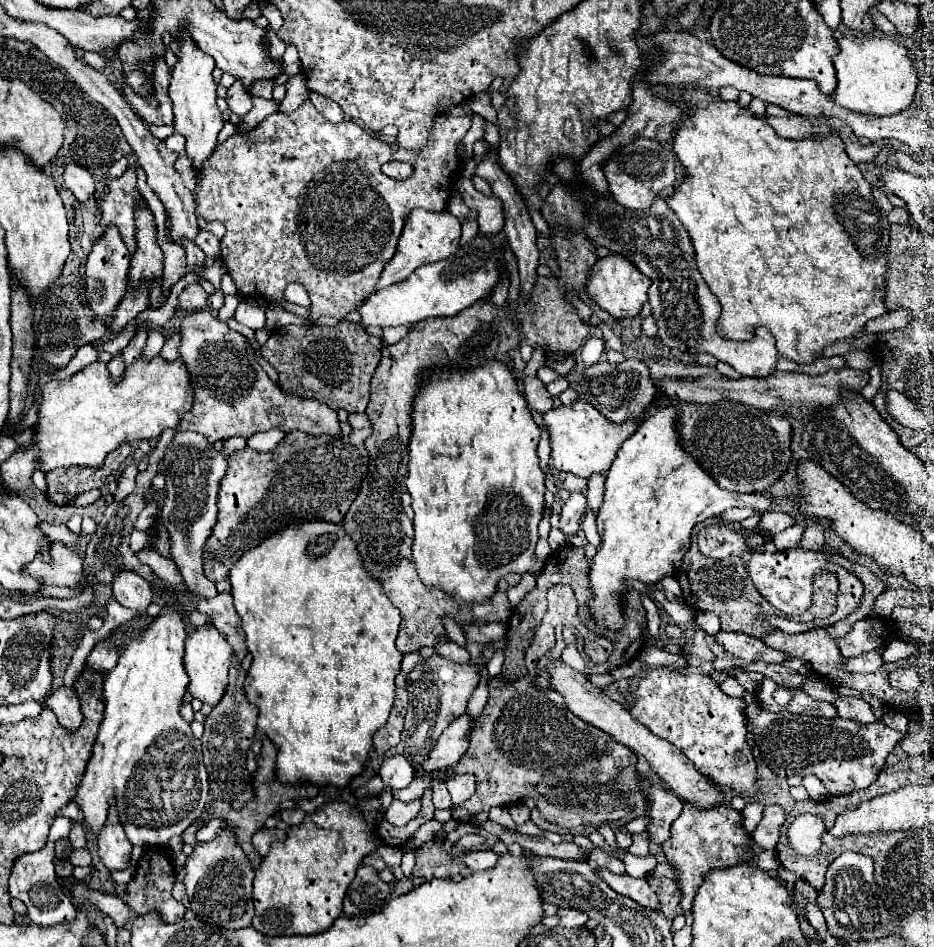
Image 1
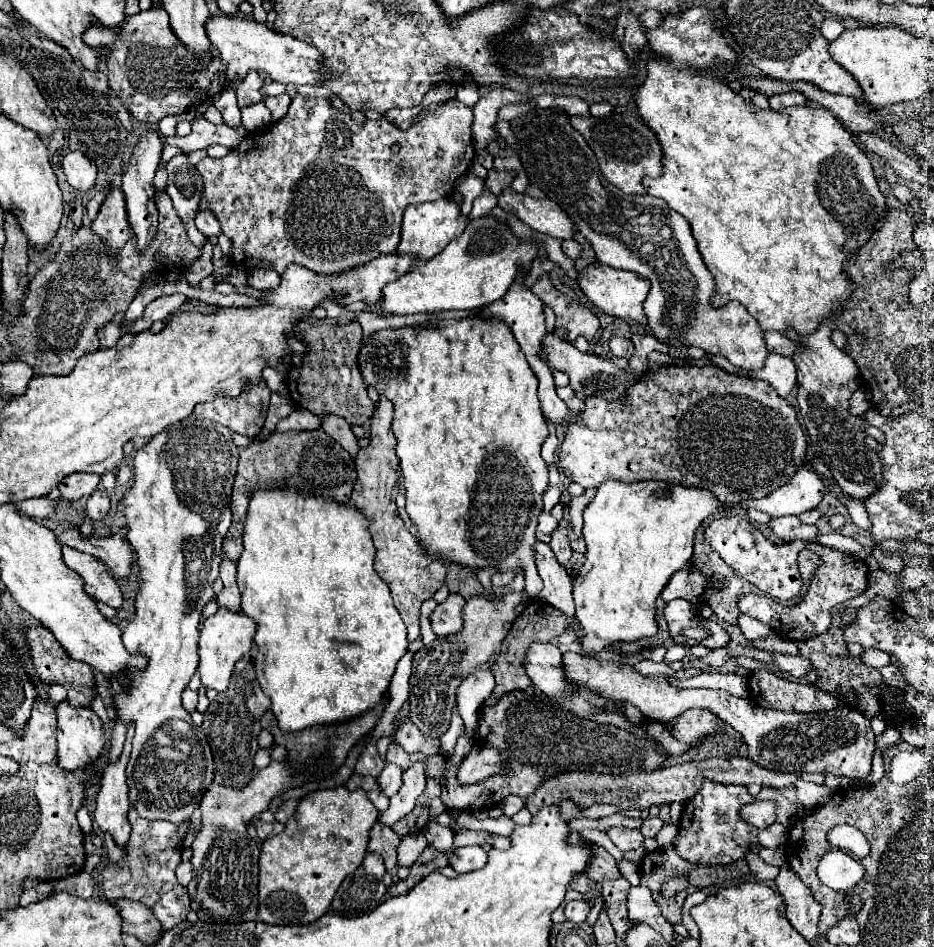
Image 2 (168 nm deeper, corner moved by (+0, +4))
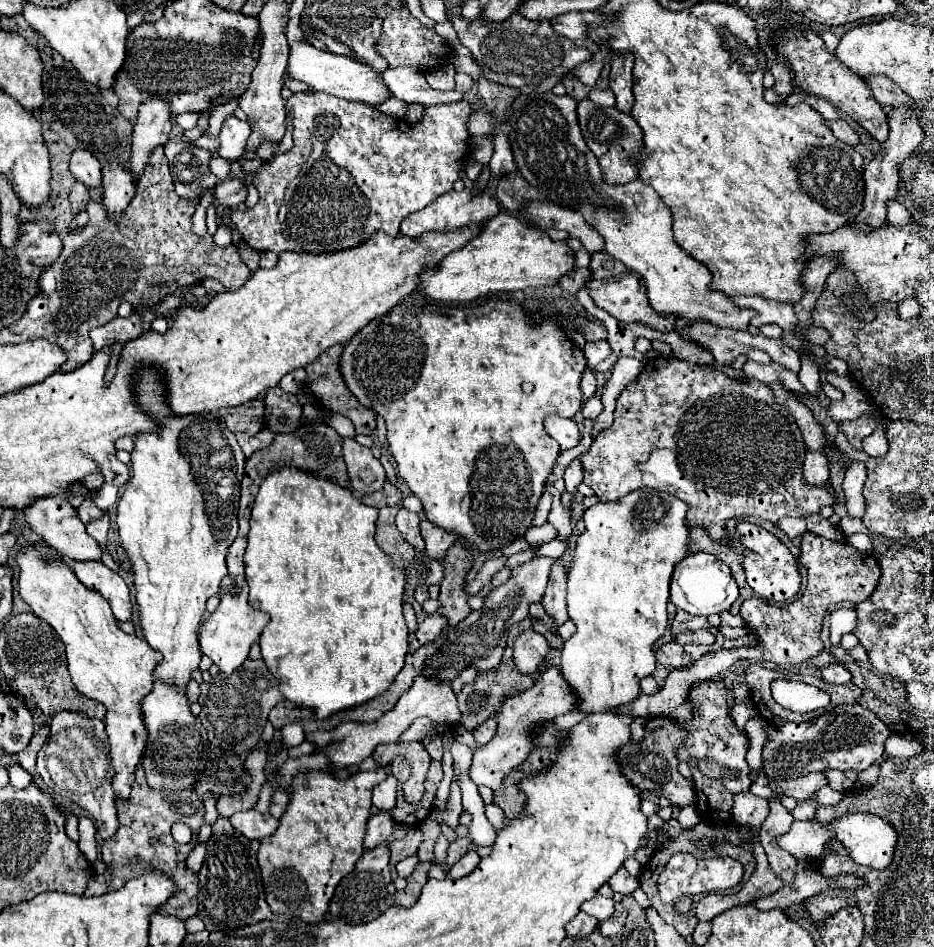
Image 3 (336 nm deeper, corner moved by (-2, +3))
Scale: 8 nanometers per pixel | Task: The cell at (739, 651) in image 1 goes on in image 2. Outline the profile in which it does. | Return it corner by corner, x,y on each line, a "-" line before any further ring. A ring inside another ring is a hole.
774,653
772,659
774,659
776,667
780,667
786,673
790,673
792,677
806,677
810,673
810,669
812,669
812,663
808,659
804,659
802,655

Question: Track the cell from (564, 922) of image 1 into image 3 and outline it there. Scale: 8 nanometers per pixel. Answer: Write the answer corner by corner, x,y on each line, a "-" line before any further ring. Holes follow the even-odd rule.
594,896
592,900
584,902
580,910
586,912
588,916
594,916
596,920
606,920
614,912
614,900
612,898
604,898
604,896

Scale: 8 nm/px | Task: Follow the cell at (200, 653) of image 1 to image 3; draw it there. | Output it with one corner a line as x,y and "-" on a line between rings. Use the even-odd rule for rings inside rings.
226,576
220,584
220,596
222,596
222,602
216,608
216,612
202,622
198,640
200,640
202,654
206,654
220,668
220,672
228,676
248,658
250,646
260,638
264,626
270,622
270,616
260,610
254,610
248,604
248,584
244,576
240,578

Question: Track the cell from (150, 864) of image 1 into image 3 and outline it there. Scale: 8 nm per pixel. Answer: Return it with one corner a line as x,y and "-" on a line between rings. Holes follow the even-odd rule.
138,766
136,768
136,780
132,784
132,792
128,802
120,802
116,800
116,808
118,808
118,820
120,826
116,830
116,836
112,836
110,840
104,840
102,844
102,860
108,868
108,880
110,880
110,890
120,890
128,880
144,876
148,872
160,870
164,872
172,882
174,882
174,896
170,896
170,900
166,900
158,912
164,916
176,916
176,918
188,918
194,916
198,912
198,902
196,902
196,894
198,894
198,878
196,874
188,872
184,866
186,856
192,852
192,848
198,844
198,830
202,826
202,816
204,816
204,806
200,802
200,798
196,796
196,792
180,792
176,794
176,798
180,798
184,804
192,804
196,808
196,814
180,814
172,808
174,796
162,796
156,792
148,790
146,778
144,778
144,770
-
174,822
184,822
186,826
190,826
192,830
192,840
188,844
178,844
174,842
170,828

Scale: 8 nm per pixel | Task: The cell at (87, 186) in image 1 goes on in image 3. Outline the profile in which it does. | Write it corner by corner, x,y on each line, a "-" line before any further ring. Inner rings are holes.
76,150
72,154
72,158
70,158
70,172
86,188
100,186
100,182
102,182
100,162
88,150

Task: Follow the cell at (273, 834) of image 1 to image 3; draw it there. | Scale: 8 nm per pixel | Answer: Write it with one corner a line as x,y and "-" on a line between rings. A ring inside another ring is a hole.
246,810
246,812
236,812
230,816
230,822
236,830
240,830
246,838
262,840
266,836
272,836
278,828
278,820
272,818
270,814
258,814
256,810

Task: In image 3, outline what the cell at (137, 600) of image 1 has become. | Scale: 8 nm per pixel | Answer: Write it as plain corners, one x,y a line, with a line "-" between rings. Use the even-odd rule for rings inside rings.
66,494
44,496
40,500
34,500
28,508
24,508
24,514
32,530
42,540
46,540
52,548
56,548
64,558
70,558
70,560
100,560
102,558
100,544
84,530
84,524
78,518
74,506
68,502

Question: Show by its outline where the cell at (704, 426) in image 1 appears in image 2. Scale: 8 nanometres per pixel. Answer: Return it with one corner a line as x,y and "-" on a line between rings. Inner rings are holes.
664,365
660,369
650,369
646,371
638,383
634,383
628,391
628,401
626,403
618,403
618,401
608,401
604,397
598,399
588,399
586,403
586,411
580,413
580,417
576,419
576,423
568,425
568,433
562,441
560,447
560,467
564,471
564,475
568,479
572,479
574,483
580,483
584,489
590,487
600,487
604,481
608,479
616,479
622,483
636,483
636,481
668,481
668,483
676,483
676,485
684,485
684,487
702,487
708,489
720,503
742,503
742,501
750,501
750,499
760,499
770,495
772,491
780,489
782,485
786,485
796,469
800,467
800,463
806,457
806,437
804,431
798,423
796,417
796,409
784,399
780,397
774,387
766,381
758,381
752,377
738,377
732,373
726,373
720,367
694,367
694,365

